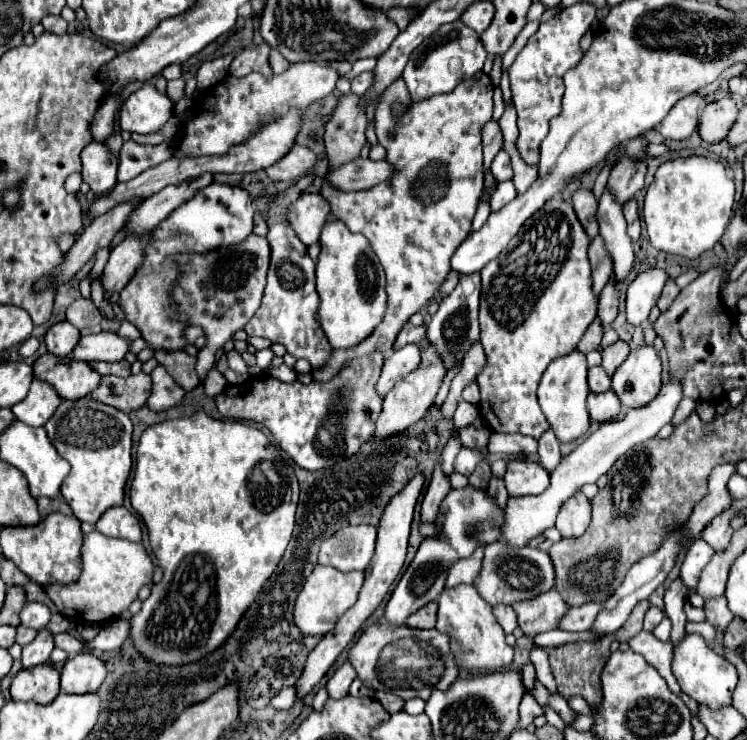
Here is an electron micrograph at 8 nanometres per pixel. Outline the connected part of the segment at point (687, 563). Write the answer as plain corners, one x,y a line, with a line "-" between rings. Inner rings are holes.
702,538
694,540
684,556
682,568
680,568
680,580
684,580
684,586
688,592
696,592
696,584
700,578
702,568
708,564
708,560
714,556
714,550
710,544
706,544

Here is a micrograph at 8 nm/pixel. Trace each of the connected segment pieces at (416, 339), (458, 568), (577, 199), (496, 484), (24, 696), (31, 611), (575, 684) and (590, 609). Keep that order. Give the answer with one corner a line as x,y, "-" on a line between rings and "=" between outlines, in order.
406,322
394,342
394,348
404,348
404,344
422,344
422,342
424,342
424,324
414,326
=
480,546
476,552
472,552
472,556
468,556
466,560
456,560
452,564
452,568
448,568
446,588
454,588
458,584
472,584
480,572
482,558
484,558
484,546
=
576,190
574,198
572,198
572,206
574,206
574,212
576,212
582,228
586,230
588,238
592,240
598,234
598,222
596,222
598,202
596,202
592,190
=
494,476
494,478
488,482
486,492
488,492
500,506
506,506
506,502
508,502
508,492
506,492
506,488
504,488
504,480
502,480
502,478
=
46,662
46,664
38,664
36,668
22,668
10,686
10,694
12,700
32,700
38,704
50,704
60,688
60,674
58,670
=
28,602
20,612
20,622
22,626
34,628
34,630
46,628
50,622
50,608
40,602
=
604,640
604,642
574,642
574,644
564,644
564,646
556,646
550,650
550,666
552,666
552,674
554,674
554,680
556,680
556,686
558,686
558,692
560,696
564,698
570,698
570,696
582,696
586,694
586,688
588,690
594,690
594,702
590,702
592,706
600,704
602,700
602,692
600,692
600,674
602,674
602,668
606,664
606,658
608,658
608,644
612,640
=
588,602
588,604
584,604
584,606
570,608
568,614
564,616
560,628
562,628
562,630
570,630
570,632
590,630
592,624
596,622
596,616
598,616
600,608
602,608
602,604
596,604
596,602

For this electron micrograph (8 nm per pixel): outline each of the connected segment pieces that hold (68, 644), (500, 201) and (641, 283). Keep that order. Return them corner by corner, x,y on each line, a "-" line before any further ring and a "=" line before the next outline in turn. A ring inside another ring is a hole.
64,632
64,634
56,634
54,636
54,642
56,642
56,648
62,648
68,652
68,656
74,656
74,654
80,654
84,650
82,642
78,638
74,638
72,634
=
512,180
504,181
502,186
504,188
496,188
496,192
492,194
492,202
490,202
492,210
500,210
500,206
508,204
518,194
518,190
516,190
516,186
514,186
=
652,268
638,274
638,278
630,282
626,292
626,320
632,326
642,326
648,322
648,314
652,306
656,306
666,280
668,276
664,270

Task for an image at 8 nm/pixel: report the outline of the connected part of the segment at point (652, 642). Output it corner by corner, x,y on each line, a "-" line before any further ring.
638,632
630,642
630,650
636,654
642,654
668,682
670,690
680,696
680,686
676,684
676,676
672,676
672,644
660,642
650,632

